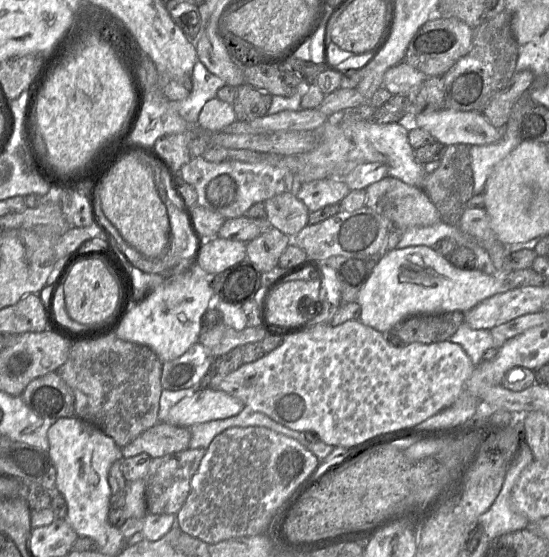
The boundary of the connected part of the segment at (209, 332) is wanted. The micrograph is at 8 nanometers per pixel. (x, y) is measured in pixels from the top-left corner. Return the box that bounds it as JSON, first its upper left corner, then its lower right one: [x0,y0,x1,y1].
[198,323,269,360]

